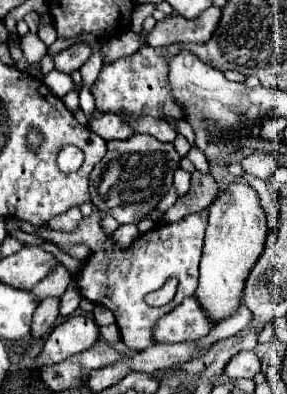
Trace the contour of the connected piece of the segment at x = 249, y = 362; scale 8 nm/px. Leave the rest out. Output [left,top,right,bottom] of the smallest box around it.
[225,352,261,378]

